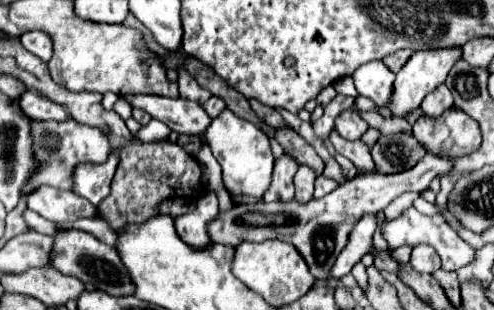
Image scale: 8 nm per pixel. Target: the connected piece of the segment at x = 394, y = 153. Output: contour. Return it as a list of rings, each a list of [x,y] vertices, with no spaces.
[[[409,132],[381,136],[371,148],[377,174],[397,174],[409,170],[421,160],[421,156],[425,156],[425,152],[425,146]]]

